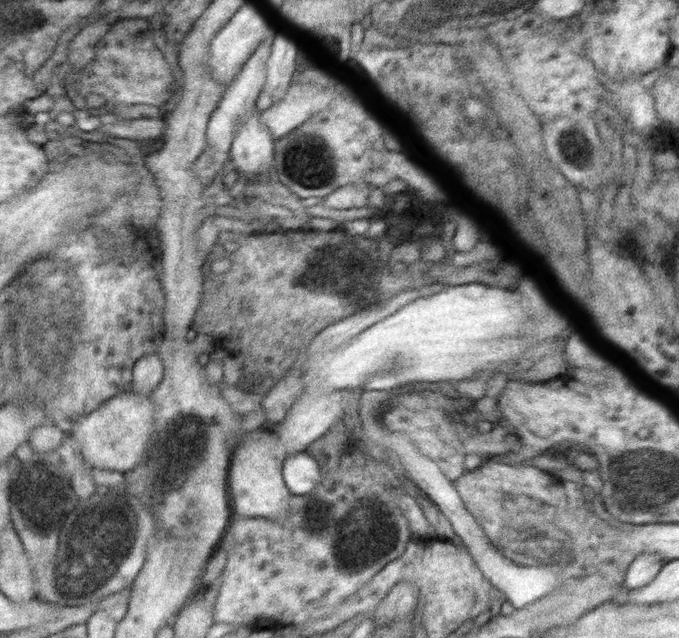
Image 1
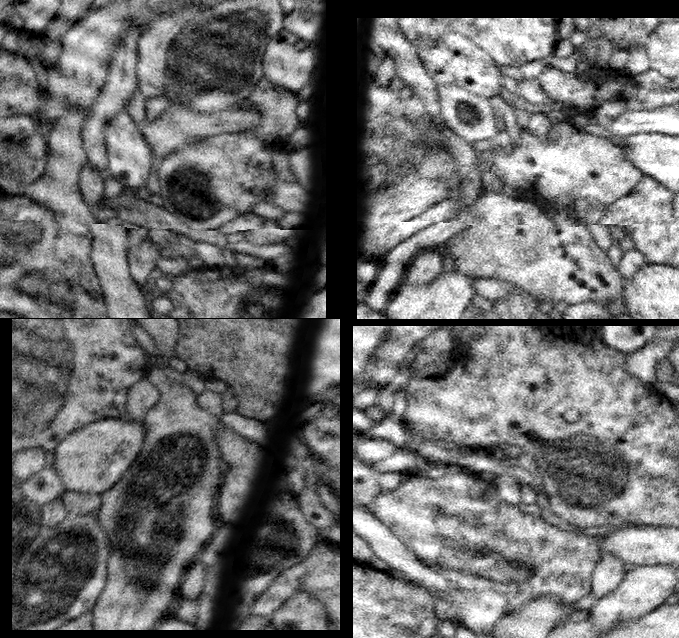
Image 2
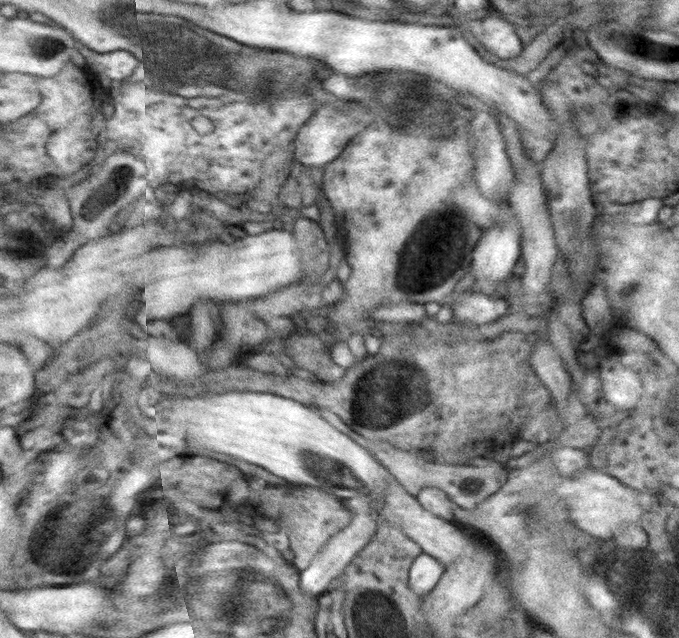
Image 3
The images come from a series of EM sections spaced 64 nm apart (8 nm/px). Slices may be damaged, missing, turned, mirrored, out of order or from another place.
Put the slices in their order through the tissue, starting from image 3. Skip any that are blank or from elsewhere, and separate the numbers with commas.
3, 1, 2

